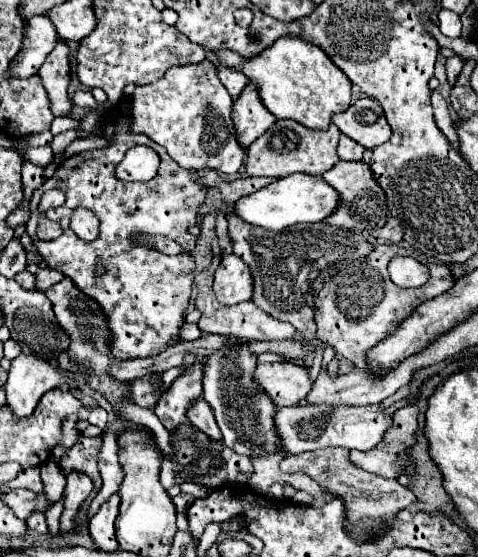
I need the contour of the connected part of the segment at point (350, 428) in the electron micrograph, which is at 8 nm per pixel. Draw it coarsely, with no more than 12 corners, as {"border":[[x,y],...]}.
{"border":[[292,405],[276,421],[284,453],[328,445],[370,451],[392,415]]}

